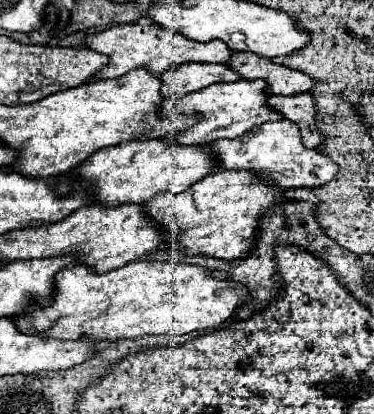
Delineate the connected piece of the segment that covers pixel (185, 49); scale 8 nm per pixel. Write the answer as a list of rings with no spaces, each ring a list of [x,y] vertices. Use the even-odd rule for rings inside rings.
[[[139,23],[117,25],[117,27],[109,27],[109,29],[95,33],[95,35],[87,35],[85,47],[109,57],[109,63],[99,73],[95,73],[93,79],[117,79],[117,77],[121,77],[121,75],[125,75],[125,73],[129,73],[131,69],[137,69],[137,67],[145,67],[149,73],[161,75],[161,73],[173,69],[175,65],[191,63],[191,61],[227,63],[229,55],[231,55],[227,45],[223,45],[217,39],[209,41],[209,43],[199,43],[199,41],[191,41],[191,39],[179,35],[179,33],[169,33],[163,27],[139,25]]]

